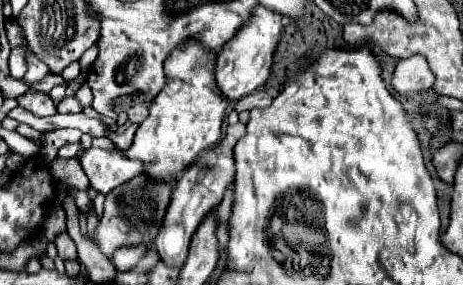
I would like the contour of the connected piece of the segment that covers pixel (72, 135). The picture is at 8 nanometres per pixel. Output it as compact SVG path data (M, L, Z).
M56 129L56 131L50 131L50 133L44 133L42 135L42 141L44 141L44 147L40 151L42 159L44 161L52 161L56 159L56 151L66 145L66 143L78 143L82 137L82 131L78 129Z

